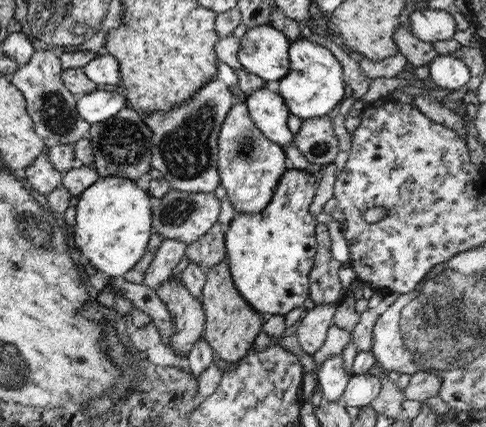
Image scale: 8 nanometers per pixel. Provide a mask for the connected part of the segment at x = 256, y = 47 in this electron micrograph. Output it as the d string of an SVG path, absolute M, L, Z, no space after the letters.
M261 25L238 39L237 60L241 68L273 85L288 72L288 48L289 41L281 31Z

